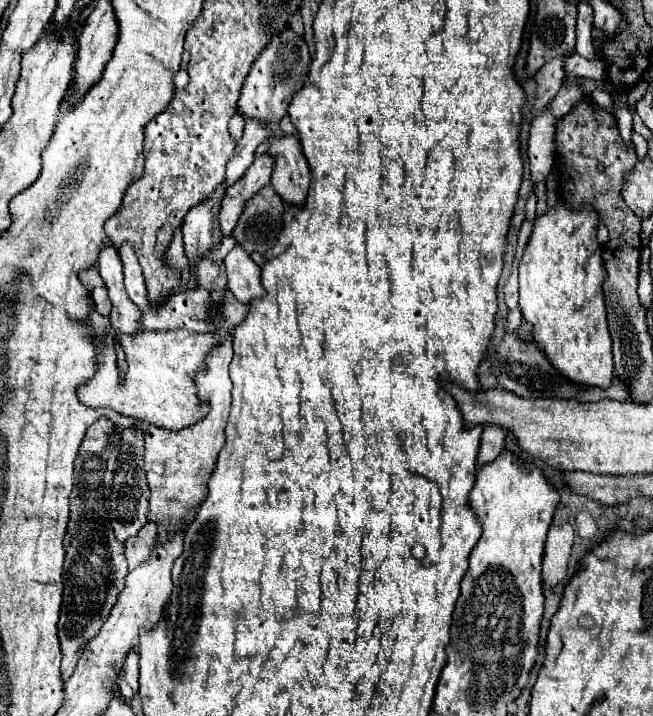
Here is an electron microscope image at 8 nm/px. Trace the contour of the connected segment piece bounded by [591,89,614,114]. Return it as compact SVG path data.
M597 89L591 94L591 96L598 106L604 108L607 112L614 113L613 100L605 90Z

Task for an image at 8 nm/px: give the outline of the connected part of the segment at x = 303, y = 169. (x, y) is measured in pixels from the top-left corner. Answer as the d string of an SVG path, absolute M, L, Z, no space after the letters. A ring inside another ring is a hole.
M284 136L274 140L268 148L268 154L274 156L272 188L282 196L284 204L302 206L308 196L310 184L310 166L302 154L302 144L296 136Z

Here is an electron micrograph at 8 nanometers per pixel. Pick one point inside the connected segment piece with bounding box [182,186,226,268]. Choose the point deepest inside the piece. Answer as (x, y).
(201, 234)

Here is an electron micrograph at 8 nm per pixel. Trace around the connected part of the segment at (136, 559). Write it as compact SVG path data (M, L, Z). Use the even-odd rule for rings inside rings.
M148 522L134 538L128 538L126 544L126 560L128 568L132 570L134 566L140 566L146 562L146 556L154 552L154 546L158 546L158 526L156 522Z

